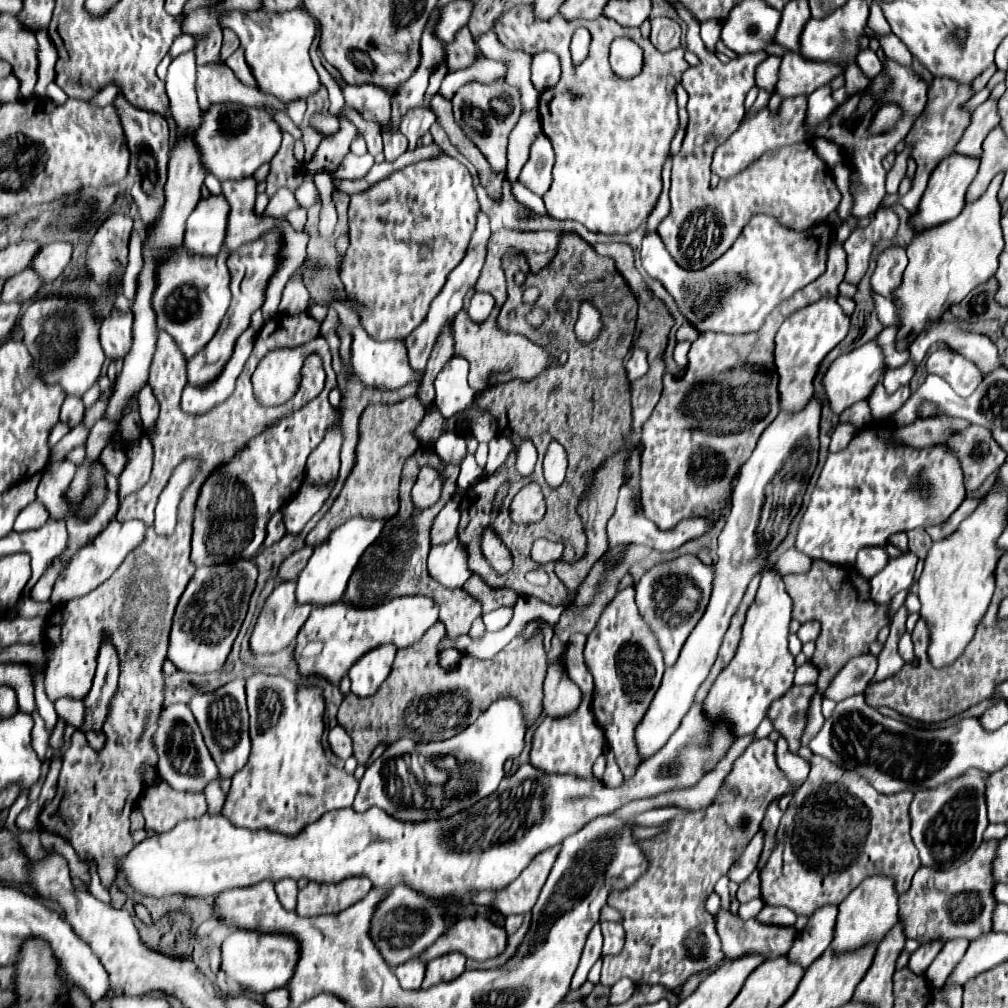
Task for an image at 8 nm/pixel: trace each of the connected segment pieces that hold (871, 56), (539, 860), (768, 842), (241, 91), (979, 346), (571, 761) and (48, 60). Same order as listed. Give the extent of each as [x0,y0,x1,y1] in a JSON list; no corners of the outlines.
[[857,48,883,80],[493,846,559,916],[759,800,783,868],[197,60,285,112],[909,320,1005,376],[531,696,603,780],[35,30,57,96]]

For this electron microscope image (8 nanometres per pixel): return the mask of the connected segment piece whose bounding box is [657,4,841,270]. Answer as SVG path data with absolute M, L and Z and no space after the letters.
M675 4L679 16L687 22L687 50L697 54L701 64L691 66L683 72L681 86L689 94L687 112L689 126L681 146L681 152L673 156L673 174L671 174L671 212L657 228L665 248L673 260L685 270L703 270L727 248L733 246L741 230L753 216L767 214L773 216L787 230L807 230L821 220L825 220L841 202L841 192L833 180L833 174L827 172L827 164L815 154L809 142L799 142L771 150L751 164L739 178L721 180L717 188L709 186L709 166L711 153L718 143L718 135L733 134L743 119L743 100L749 88L755 84L755 66L767 56L765 52L743 54L729 64L723 64L715 54L711 54L703 40L699 38L699 22Z

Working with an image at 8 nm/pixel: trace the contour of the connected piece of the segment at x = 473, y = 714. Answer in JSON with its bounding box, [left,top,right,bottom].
[339,622,547,766]

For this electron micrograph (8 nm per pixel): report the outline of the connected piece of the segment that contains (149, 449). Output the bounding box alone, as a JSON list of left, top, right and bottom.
[119,434,153,504]

